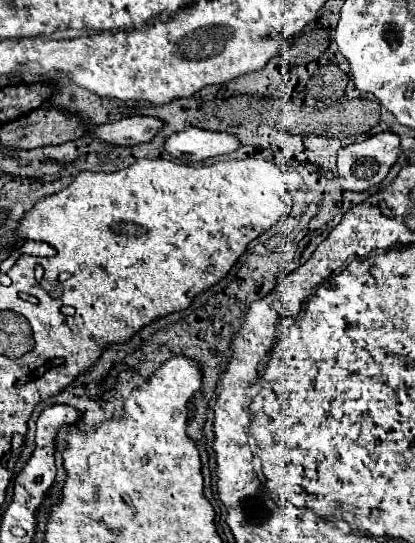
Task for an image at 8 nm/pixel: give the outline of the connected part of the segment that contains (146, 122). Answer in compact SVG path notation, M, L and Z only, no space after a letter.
M133 116L123 118L113 124L97 126L93 128L93 134L105 142L121 144L121 146L133 146L141 142L151 142L153 136L161 130L163 120L151 118L151 116Z

